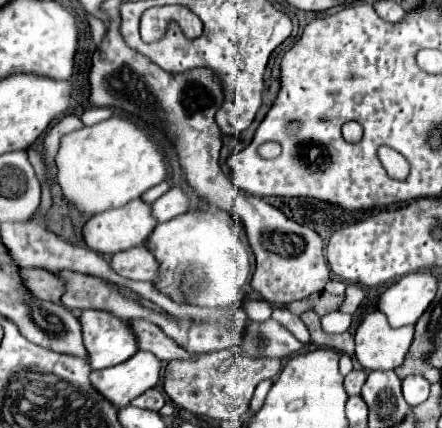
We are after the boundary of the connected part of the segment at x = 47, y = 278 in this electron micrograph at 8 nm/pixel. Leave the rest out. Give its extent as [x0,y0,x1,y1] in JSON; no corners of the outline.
[20,270,64,302]

